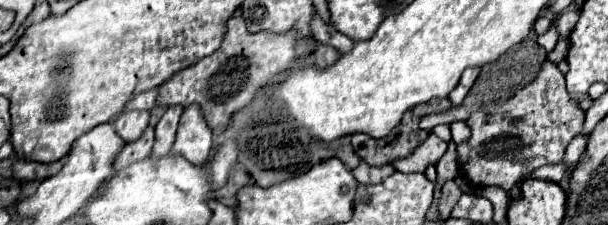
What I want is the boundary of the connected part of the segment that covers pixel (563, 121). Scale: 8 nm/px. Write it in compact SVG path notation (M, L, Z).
M550 60L542 64L542 70L534 82L530 82L526 88L518 90L506 104L502 104L494 114L486 112L474 112L468 116L466 124L472 128L470 140L458 144L458 166L460 172L468 176L468 180L474 186L500 186L506 192L524 176L524 168L540 168L546 164L560 164L564 162L566 146L570 140L582 132L586 120L586 112L580 108L578 100L574 100L566 92L566 80L564 74L558 70L558 66Z

